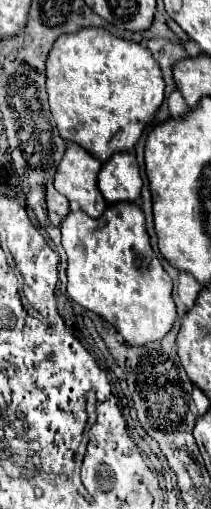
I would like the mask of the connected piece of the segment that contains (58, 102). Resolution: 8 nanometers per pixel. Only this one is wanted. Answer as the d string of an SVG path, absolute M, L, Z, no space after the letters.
M82 28L80 32L60 36L46 62L46 78L48 102L60 136L82 146L102 164L106 164L118 152L132 150L164 102L162 70L152 58L150 50L136 42L116 38L102 28Z

